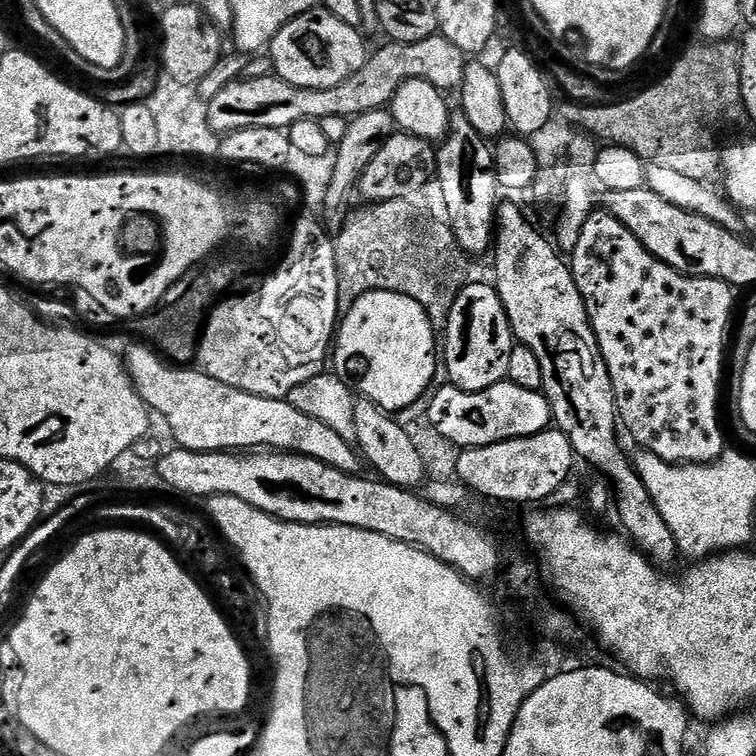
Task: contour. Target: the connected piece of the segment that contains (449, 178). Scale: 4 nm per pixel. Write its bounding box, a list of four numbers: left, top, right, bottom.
[435,110,502,257]

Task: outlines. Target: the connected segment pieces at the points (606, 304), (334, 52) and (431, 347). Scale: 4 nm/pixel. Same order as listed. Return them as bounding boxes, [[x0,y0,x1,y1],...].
[[570,210,732,464],[270,6,370,88],[334,292,438,414]]

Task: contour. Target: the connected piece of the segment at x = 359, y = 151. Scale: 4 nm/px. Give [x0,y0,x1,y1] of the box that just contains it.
[322,110,396,234]

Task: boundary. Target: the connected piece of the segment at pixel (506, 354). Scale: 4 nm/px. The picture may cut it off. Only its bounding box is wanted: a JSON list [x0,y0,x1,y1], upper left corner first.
[442,283,514,392]

